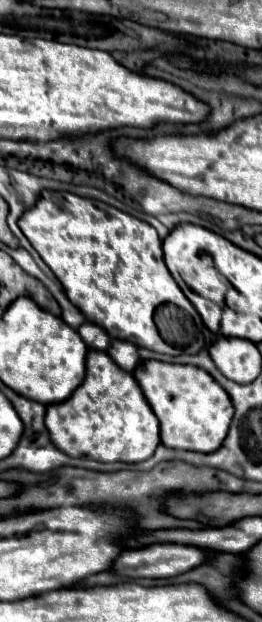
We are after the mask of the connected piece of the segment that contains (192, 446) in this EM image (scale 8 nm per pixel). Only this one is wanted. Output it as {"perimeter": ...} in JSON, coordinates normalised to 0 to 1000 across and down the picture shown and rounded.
{"perimeter":[[[542,579],[519,588],[511,605],[611,675],[611,701],[626,717],[733,727],[817,727],[840,720],[870,698],[893,653],[863,627],[786,595],[725,585]]]}

